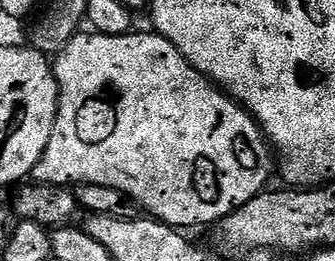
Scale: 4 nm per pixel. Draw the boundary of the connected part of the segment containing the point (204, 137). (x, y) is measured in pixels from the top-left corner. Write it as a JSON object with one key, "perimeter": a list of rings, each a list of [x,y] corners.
{"perimeter":[[[95,32],[84,33],[77,33],[76,37],[70,40],[70,44],[66,44],[64,51],[55,55],[54,58],[56,82],[60,85],[60,106],[56,110],[56,123],[52,129],[50,144],[46,144],[46,152],[40,157],[39,164],[31,173],[31,177],[39,185],[71,187],[73,184],[81,186],[98,184],[106,188],[118,188],[118,192],[132,199],[145,215],[155,218],[157,222],[164,222],[168,226],[177,228],[208,226],[211,222],[219,224],[236,210],[242,209],[250,200],[265,193],[269,185],[267,184],[268,173],[271,170],[273,173],[274,170],[274,158],[260,125],[240,103],[228,97],[205,74],[195,70],[186,60],[186,56],[182,56],[182,52],[174,48],[174,44],[170,44],[170,40],[166,40],[161,34],[155,32],[149,32],[149,34],[133,32],[122,36],[106,36]]]}

